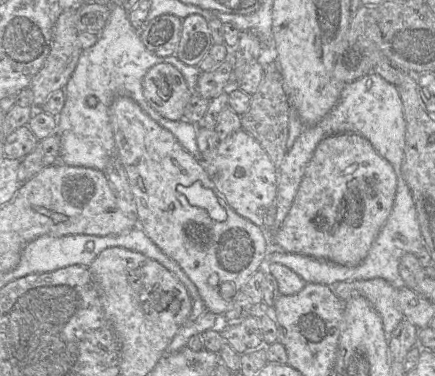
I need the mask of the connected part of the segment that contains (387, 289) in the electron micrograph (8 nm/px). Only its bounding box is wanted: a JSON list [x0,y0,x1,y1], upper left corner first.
[330,279,405,336]

